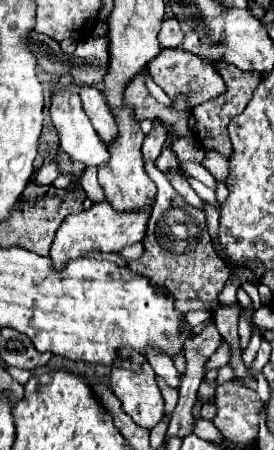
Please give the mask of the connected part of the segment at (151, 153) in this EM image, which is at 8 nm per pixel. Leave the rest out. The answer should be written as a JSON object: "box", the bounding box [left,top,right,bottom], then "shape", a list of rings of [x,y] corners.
{"box":[142,128,166,162],"shape":[[[152,128],[152,132],[146,136],[144,140],[144,146],[142,146],[142,154],[144,154],[144,160],[146,162],[156,162],[158,156],[160,156],[160,150],[162,150],[162,144],[166,140],[166,132],[164,128]]]}

